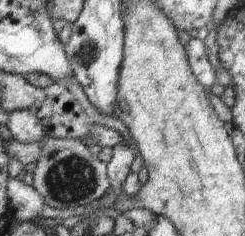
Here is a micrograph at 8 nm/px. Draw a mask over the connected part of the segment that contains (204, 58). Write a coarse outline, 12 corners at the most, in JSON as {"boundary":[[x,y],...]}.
{"boundary":[[200,39],[184,44],[193,76],[203,86],[217,82],[212,54]]}

